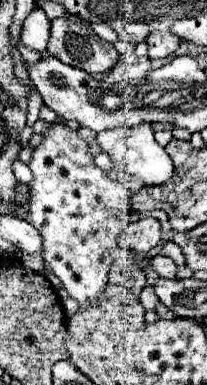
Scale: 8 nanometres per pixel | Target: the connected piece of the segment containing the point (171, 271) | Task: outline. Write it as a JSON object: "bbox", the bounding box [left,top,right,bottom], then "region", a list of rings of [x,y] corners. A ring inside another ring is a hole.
{"bbox":[153,255,177,279],"region":[[[157,255],[157,257],[153,259],[153,267],[155,267],[155,271],[159,273],[159,277],[163,277],[163,279],[175,279],[175,275],[177,275],[177,265],[173,263],[171,257]]]}

